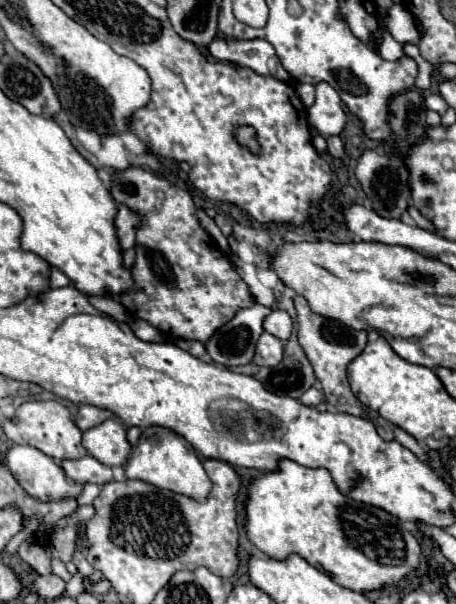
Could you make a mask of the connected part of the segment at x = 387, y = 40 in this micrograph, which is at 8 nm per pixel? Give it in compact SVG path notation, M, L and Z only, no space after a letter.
M382 34L380 56L384 60L402 60L402 56L406 56L406 54L404 54L404 48L390 34Z

